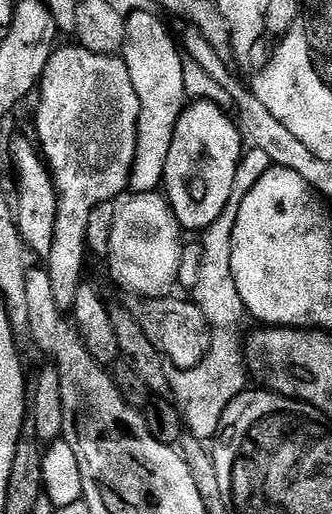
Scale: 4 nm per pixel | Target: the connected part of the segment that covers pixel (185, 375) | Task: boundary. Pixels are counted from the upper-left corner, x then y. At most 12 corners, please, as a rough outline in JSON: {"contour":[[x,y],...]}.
{"contour":[[244,156],[225,211],[202,230],[195,306],[208,353],[170,374],[186,432],[207,443],[248,388],[233,231],[268,166]]}

